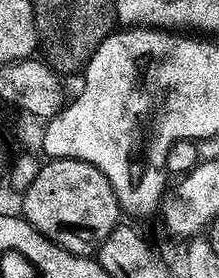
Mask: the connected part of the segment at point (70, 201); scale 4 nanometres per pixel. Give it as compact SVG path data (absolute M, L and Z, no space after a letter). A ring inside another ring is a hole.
M54 158L46 161L41 167L39 176L31 183L31 188L23 192L25 198L21 202L20 213L49 242L62 246L68 254L96 255L102 242L105 242L111 232L122 221L123 211L107 176L99 172L97 166L87 164L78 158Z

